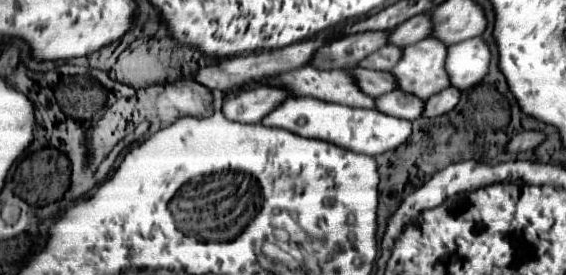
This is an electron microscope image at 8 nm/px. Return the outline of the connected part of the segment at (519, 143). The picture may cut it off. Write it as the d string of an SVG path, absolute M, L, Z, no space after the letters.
M522 131L518 135L514 135L508 145L506 151L508 153L518 153L518 151L526 151L526 149L534 149L536 145L540 145L544 139L544 135L540 131Z

